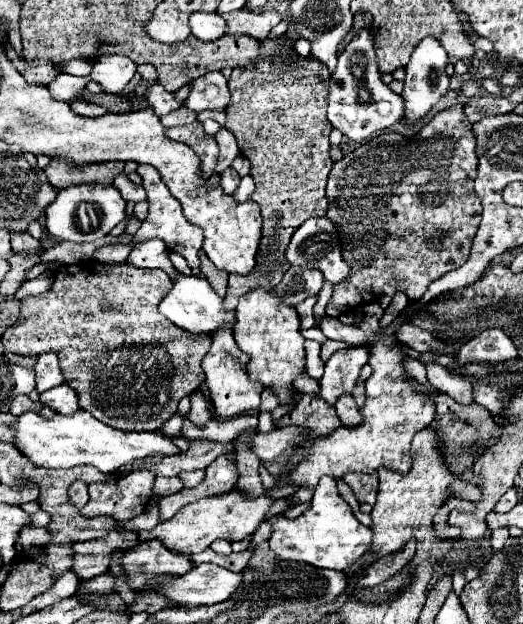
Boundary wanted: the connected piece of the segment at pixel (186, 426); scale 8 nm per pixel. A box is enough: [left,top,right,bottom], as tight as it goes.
[181,415,257,443]

